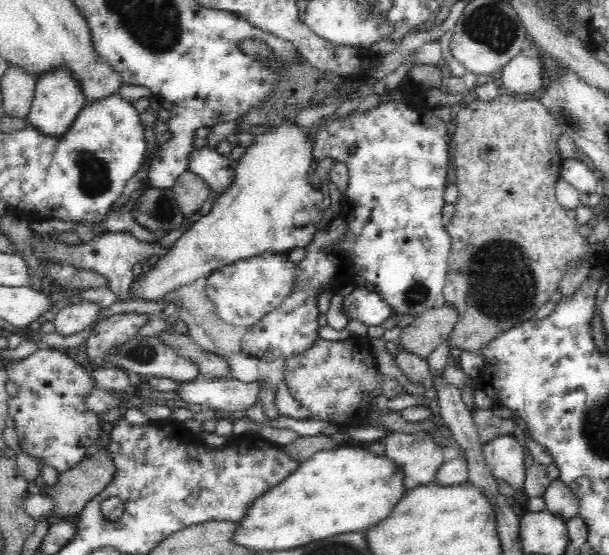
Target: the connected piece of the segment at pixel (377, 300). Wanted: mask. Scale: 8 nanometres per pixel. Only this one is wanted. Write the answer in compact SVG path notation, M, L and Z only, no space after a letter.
M356 286L342 298L342 311L348 322L358 320L367 328L378 326L390 316L390 307L376 292L369 292L365 287Z

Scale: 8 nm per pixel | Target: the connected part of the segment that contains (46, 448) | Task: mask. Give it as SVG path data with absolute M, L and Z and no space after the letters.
M52 347L38 350L5 370L8 378L20 388L7 408L16 425L22 450L58 472L76 467L86 448L92 446L102 432L97 413L86 408L86 396L96 388L93 378L68 354L52 350Z

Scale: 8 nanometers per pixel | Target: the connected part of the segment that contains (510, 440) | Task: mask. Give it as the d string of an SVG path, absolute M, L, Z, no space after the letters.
M503 435L483 446L483 455L492 477L522 489L526 478L524 448L513 435Z

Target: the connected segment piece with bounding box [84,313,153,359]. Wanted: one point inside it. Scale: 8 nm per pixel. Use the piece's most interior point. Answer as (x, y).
(110, 333)

